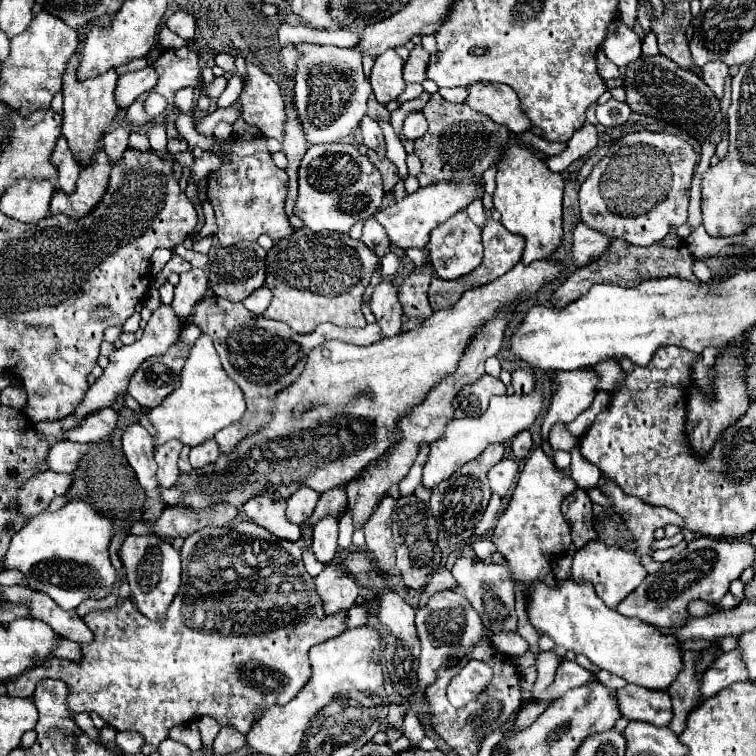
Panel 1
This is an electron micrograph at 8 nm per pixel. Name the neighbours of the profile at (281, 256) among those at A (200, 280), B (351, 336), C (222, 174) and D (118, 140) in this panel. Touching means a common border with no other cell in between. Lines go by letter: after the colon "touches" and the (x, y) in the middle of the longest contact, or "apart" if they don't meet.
A: apart
B: touches (315, 329)
C: touches (285, 237)
D: apart

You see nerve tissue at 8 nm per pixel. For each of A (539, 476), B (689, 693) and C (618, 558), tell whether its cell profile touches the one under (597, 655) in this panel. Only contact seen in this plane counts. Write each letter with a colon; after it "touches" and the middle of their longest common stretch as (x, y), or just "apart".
A: touches (527, 602)
B: touches (679, 673)
C: touches (595, 592)

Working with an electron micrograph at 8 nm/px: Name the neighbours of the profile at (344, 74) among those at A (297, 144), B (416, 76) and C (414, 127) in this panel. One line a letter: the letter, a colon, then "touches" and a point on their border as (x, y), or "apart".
A: touches (300, 123)
B: apart
C: apart

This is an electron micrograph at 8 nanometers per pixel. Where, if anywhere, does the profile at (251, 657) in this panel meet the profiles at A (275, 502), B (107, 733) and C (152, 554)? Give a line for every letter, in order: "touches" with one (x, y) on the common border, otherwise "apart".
A: touches (271, 532)
B: touches (112, 726)
C: touches (171, 601)

